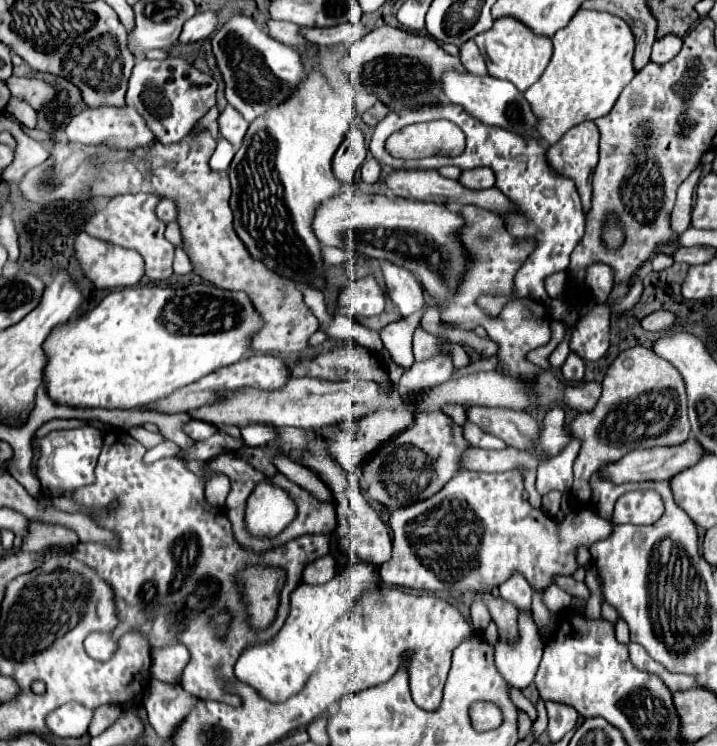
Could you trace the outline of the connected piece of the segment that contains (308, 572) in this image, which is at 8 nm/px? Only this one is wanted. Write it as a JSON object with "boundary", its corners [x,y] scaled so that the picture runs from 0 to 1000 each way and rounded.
{"boundary":[[[450,745],[448,751],[439,751],[425,761],[423,780],[442,786],[442,783],[459,780],[464,772],[467,772],[467,751],[462,745]]]}

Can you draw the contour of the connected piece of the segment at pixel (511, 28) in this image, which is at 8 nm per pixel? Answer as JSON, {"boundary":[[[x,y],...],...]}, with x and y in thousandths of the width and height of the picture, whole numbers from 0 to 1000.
{"boundary":[[[710,24],[690,27],[685,40],[662,48],[662,59],[668,62],[671,72],[676,75],[682,102],[715,110],[724,123],[732,123],[738,115],[743,115],[743,110],[749,105],[755,105],[757,94],[763,91],[763,86],[768,80],[768,70],[771,70],[768,51],[743,48],[743,43],[738,43],[738,38],[732,38],[732,32],[727,32],[721,27],[710,27]]]}

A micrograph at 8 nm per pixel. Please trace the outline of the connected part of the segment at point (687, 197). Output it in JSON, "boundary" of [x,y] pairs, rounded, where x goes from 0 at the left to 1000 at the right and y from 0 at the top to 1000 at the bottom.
{"boundary":[[[978,225],[967,231],[944,255],[944,271],[936,284],[936,306],[944,314],[953,314],[964,303],[964,279],[967,279],[967,255],[978,239]]]}

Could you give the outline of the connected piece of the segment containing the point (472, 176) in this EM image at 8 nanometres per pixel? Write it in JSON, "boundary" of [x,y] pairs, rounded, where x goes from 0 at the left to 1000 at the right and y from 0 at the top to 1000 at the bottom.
{"boundary":[[[660,225],[660,228],[646,228],[637,244],[654,255],[676,255],[688,249],[688,228],[682,225]]]}

